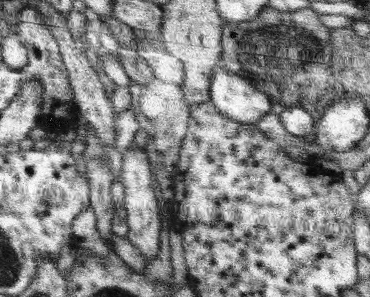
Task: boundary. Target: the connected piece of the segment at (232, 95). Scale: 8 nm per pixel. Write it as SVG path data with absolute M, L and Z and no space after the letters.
M215 68L209 99L220 115L239 123L255 125L271 112L268 95L225 68Z

